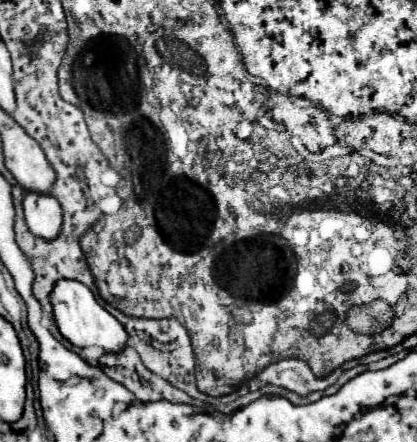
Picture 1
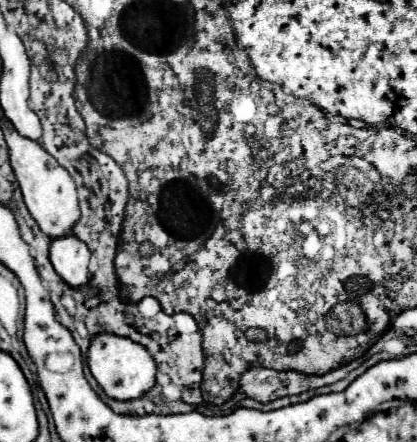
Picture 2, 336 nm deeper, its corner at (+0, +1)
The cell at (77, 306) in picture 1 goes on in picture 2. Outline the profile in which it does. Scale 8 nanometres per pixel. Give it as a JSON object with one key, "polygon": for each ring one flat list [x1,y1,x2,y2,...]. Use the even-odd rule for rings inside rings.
{"polygon":[[95,334,91,338,91,346,87,352,87,364,91,374,95,376,97,384,105,390,107,396,117,398,117,400,127,400,127,398,139,398,143,390,149,390,155,384,155,360,147,352,145,346,133,342,131,338,117,336,117,334]]}

